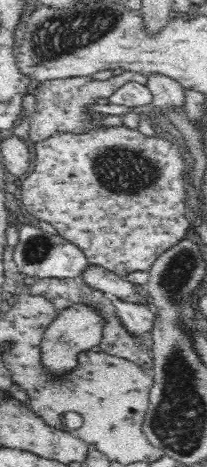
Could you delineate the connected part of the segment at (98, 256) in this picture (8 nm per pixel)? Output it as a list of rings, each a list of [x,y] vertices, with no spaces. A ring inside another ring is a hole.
[[[119,123],[117,127],[111,127],[111,129],[105,129],[105,131],[99,131],[99,133],[91,133],[91,135],[61,135],[61,133],[57,133],[57,135],[53,135],[53,137],[45,139],[45,141],[37,143],[37,145],[35,145],[35,151],[37,151],[37,153],[35,153],[35,163],[31,163],[33,169],[27,173],[25,179],[21,179],[21,181],[17,183],[17,187],[21,189],[23,205],[25,205],[25,209],[27,209],[35,219],[43,221],[45,225],[51,225],[65,243],[77,247],[77,249],[83,253],[83,257],[87,259],[89,269],[97,267],[97,269],[103,269],[103,271],[113,273],[113,275],[119,275],[119,277],[125,277],[125,275],[131,273],[131,271],[151,271],[151,267],[155,265],[155,261],[157,261],[163,253],[167,253],[169,249],[173,249],[175,245],[179,245],[179,243],[187,237],[189,223],[187,223],[187,219],[185,219],[185,191],[183,191],[183,189],[185,189],[183,183],[187,183],[187,179],[185,179],[185,175],[183,175],[183,167],[185,167],[187,163],[185,163],[185,159],[179,155],[177,147],[171,145],[169,141],[159,139],[159,137],[153,137],[153,139],[143,137],[137,129],[131,131],[131,129],[127,129],[127,127],[123,127],[123,125]]]

